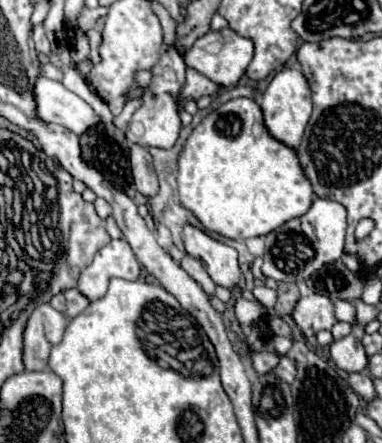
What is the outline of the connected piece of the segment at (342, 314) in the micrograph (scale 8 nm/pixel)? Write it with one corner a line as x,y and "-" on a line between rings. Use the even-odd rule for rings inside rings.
337,300
335,302
335,314
337,314
337,318
339,320
343,320
343,322
349,322
349,324
353,324
355,326
355,306
353,306
353,302
345,302
345,300

